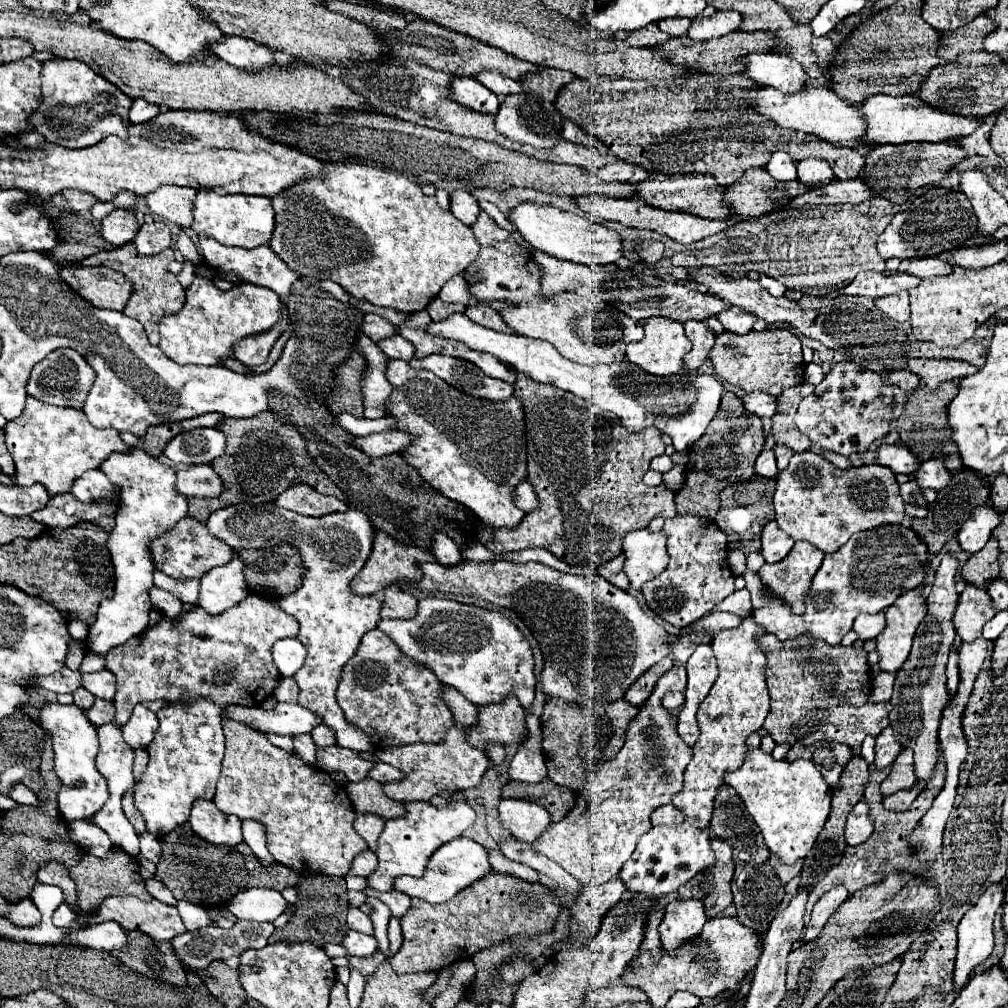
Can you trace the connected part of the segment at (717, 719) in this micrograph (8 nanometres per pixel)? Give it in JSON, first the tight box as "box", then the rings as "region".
{"box":[672,618,770,818],"region":[[[744,618],[742,626],[734,630],[720,630],[714,636],[712,650],[718,660],[720,676],[696,712],[702,734],[692,748],[694,756],[686,766],[684,786],[672,800],[674,806],[684,810],[686,818],[712,818],[714,798],[718,788],[724,784],[724,774],[742,766],[748,752],[746,738],[760,730],[764,718],[768,716],[770,696],[764,680],[766,656],[758,650],[754,634],[764,634],[762,626],[758,626],[752,618]]]}

